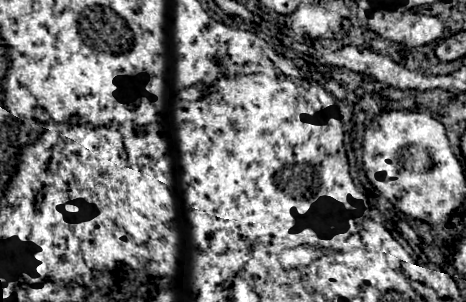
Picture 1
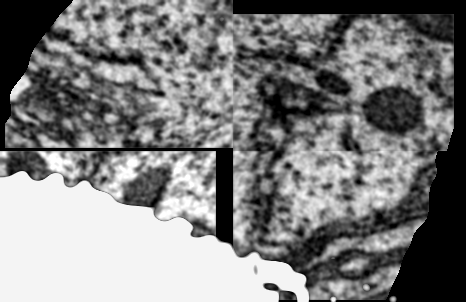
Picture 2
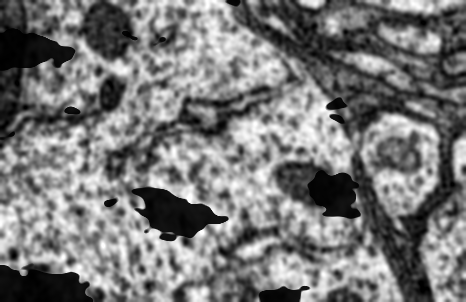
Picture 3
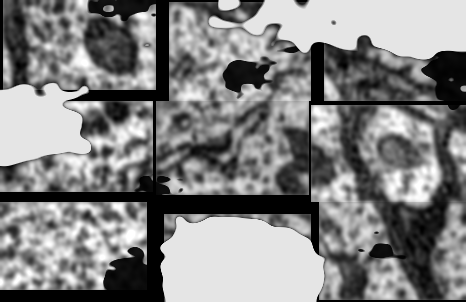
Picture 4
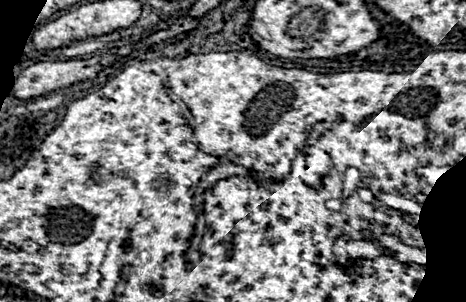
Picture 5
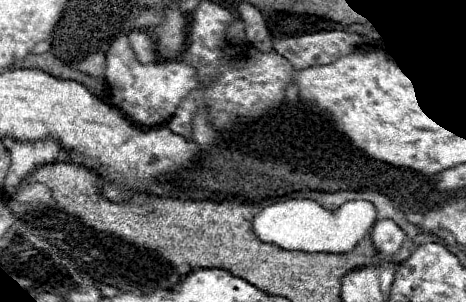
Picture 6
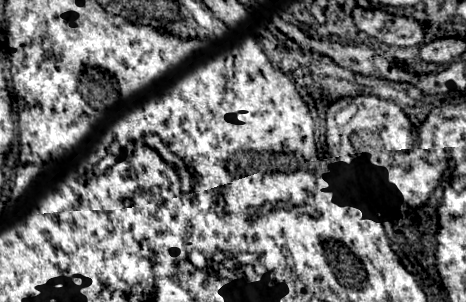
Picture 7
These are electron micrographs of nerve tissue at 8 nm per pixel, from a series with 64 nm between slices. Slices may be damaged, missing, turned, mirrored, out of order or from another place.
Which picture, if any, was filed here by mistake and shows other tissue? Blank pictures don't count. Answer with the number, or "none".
6

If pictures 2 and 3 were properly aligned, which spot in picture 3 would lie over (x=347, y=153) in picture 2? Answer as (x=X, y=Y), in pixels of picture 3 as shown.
(x=183, y=33)

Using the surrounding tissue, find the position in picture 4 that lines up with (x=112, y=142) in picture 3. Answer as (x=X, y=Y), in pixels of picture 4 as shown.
(x=121, y=155)

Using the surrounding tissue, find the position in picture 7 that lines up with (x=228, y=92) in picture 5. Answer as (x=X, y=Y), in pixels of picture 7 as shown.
(x=266, y=124)

